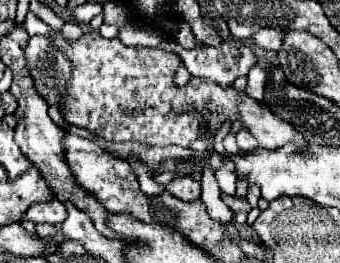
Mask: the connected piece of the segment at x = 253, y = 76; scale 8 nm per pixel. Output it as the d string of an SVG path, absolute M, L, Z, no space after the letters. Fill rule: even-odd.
M253 66L248 75L248 82L245 92L257 102L263 103L264 86L267 78L266 70L260 66Z

